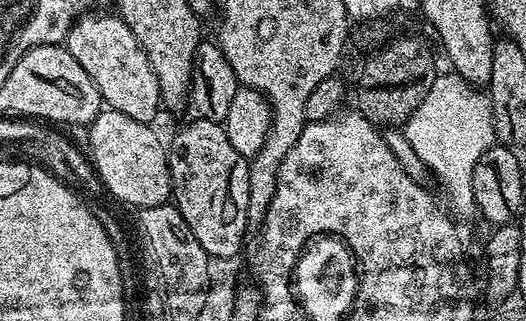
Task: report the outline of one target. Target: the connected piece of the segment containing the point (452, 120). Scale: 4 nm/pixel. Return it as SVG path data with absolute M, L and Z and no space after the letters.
M453 71L436 76L420 106L405 124L409 143L417 151L417 159L439 180L447 192L447 201L459 213L476 212L473 199L473 167L491 145L496 144L491 114L491 98L486 92L470 85Z

